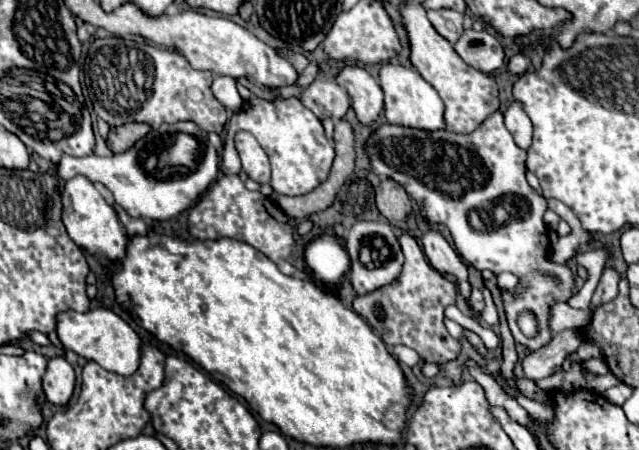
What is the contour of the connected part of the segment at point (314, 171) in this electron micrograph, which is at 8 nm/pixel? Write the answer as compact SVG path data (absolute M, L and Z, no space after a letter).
M251 98L249 104L243 104L229 120L225 142L223 142L223 154L221 154L221 172L223 174L239 174L241 172L241 160L233 144L233 136L239 130L249 130L255 140L265 150L269 162L271 162L271 188L277 194L285 196L301 196L317 188L321 182L327 180L335 150L333 142L325 140L325 132L317 116L309 112L297 98L287 98L279 102L267 102L261 98Z

